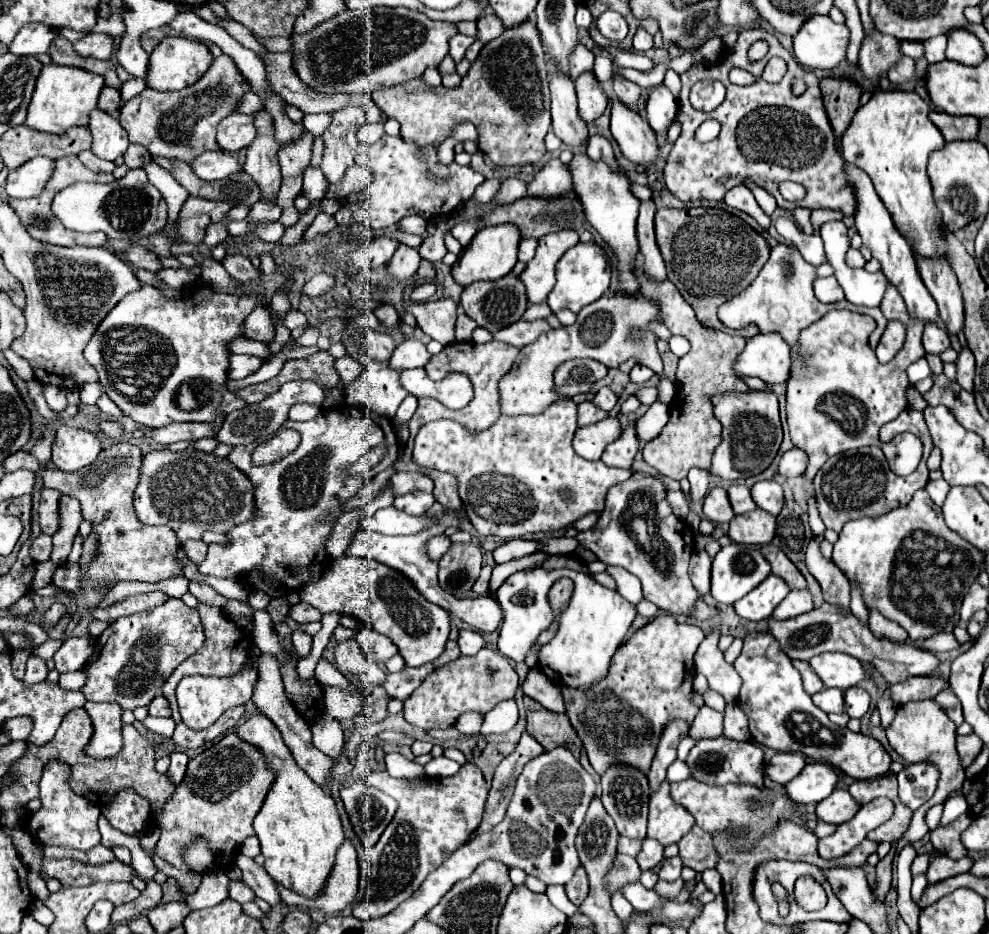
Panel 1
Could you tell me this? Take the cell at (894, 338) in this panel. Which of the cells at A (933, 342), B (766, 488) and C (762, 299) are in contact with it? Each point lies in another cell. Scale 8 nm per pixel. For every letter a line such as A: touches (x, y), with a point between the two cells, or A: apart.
A: apart
B: apart
C: touches (881, 334)

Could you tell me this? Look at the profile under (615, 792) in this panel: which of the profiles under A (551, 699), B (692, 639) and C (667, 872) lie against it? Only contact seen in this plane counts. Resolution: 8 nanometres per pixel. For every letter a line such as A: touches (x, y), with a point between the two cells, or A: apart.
A: apart
B: touches (624, 764)
C: apart

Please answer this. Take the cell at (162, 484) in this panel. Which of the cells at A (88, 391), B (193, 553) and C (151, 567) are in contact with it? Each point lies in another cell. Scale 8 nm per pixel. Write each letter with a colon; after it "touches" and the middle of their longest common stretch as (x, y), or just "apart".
A: apart
B: touches (189, 539)
C: touches (137, 516)

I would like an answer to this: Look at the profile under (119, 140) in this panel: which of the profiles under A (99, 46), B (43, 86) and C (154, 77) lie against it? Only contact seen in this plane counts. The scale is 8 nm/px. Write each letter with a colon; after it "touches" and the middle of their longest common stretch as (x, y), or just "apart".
A: apart
B: touches (89, 114)
C: apart

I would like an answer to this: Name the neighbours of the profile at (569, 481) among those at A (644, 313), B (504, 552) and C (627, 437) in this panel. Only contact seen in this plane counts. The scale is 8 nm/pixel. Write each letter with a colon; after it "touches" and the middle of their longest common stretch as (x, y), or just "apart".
A: touches (534, 414)
B: touches (512, 538)
C: touches (615, 466)

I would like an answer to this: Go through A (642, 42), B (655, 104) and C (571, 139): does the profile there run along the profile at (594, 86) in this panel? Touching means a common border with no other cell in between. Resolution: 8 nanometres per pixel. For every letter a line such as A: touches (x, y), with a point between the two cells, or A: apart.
A: apart
B: apart
C: touches (577, 103)

